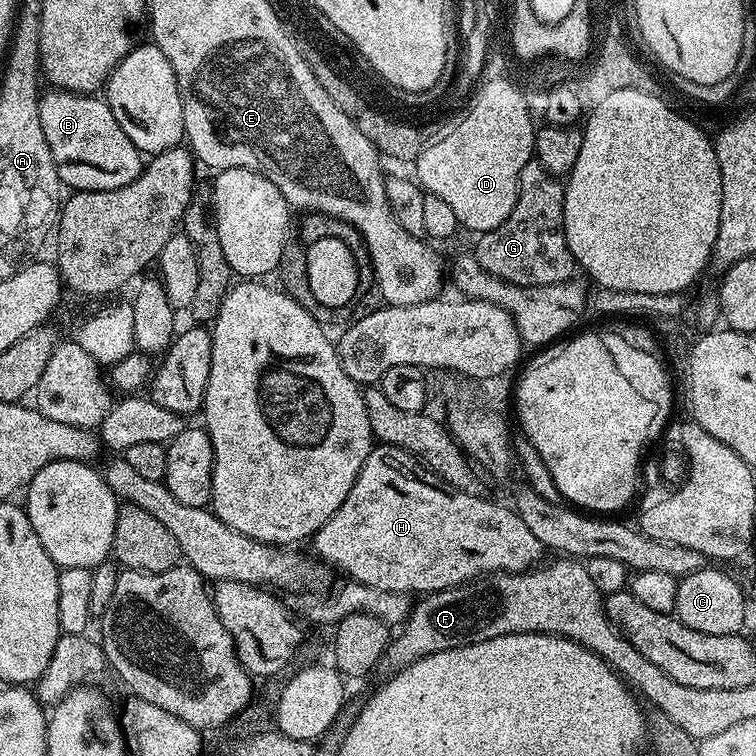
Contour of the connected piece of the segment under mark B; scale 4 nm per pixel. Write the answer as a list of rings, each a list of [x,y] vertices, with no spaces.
[[[49,87],[40,97],[38,118],[42,118],[42,134],[46,134],[46,146],[50,146],[60,183],[67,187],[69,184],[69,189],[78,192],[118,190],[134,182],[144,169],[140,149],[126,138],[126,130],[118,126],[118,118],[114,118],[107,99],[99,95]]]

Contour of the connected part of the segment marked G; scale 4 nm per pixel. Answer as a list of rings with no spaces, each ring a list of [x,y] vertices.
[[[535,158],[522,166],[518,198],[510,218],[494,230],[479,233],[477,240],[474,255],[482,270],[523,288],[571,280],[578,268],[564,233],[564,184]]]

